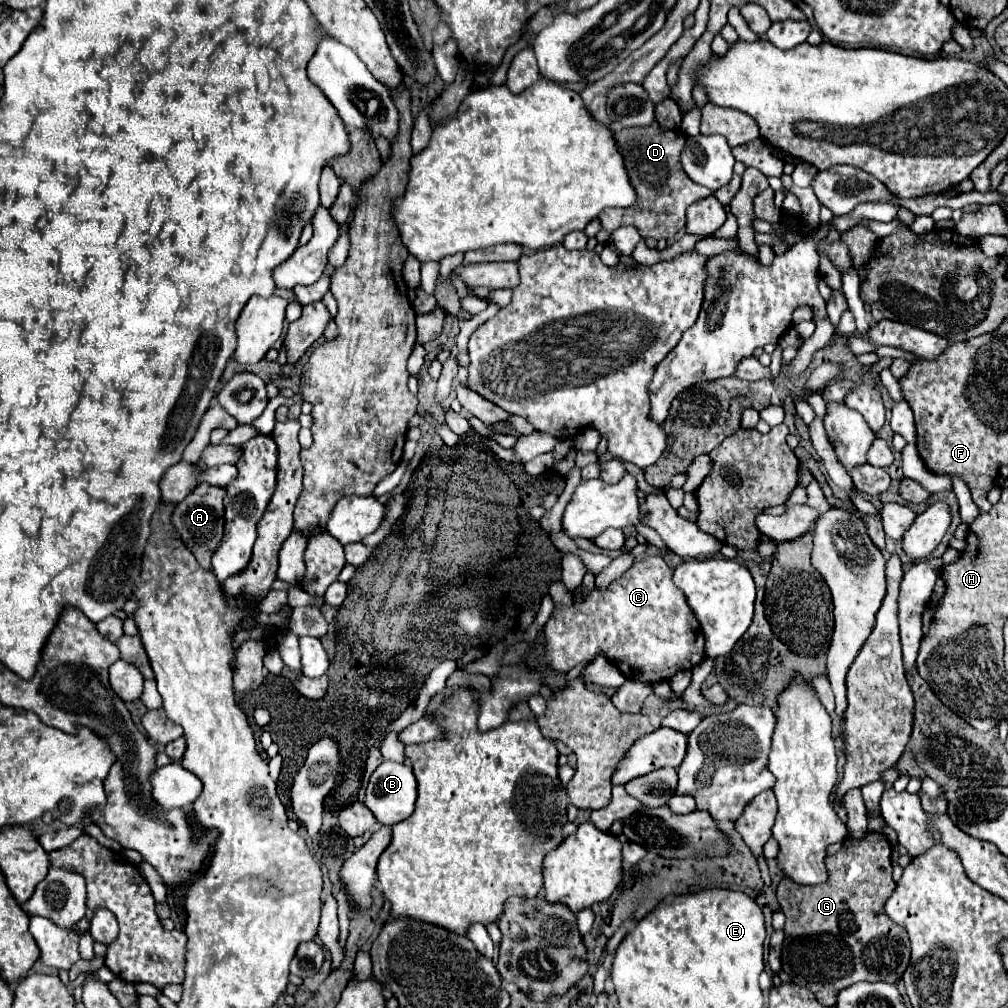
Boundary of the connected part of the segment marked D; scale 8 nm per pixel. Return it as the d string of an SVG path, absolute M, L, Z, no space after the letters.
M657 122L647 128L623 128L615 132L615 140L619 150L625 158L625 168L629 172L629 180L637 192L637 204L629 208L605 208L599 220L603 230L613 232L619 226L635 226L641 238L655 238L655 240L669 240L685 226L685 210L695 200L707 198L713 192L689 180L683 172L679 154L685 146L687 136L681 130L661 130Z

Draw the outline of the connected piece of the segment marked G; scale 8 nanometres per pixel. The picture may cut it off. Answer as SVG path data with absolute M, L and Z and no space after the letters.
M867 832L863 840L845 838L841 850L825 860L829 878L821 886L799 886L789 878L783 878L777 886L777 902L785 914L785 940L783 940L783 972L803 988L809 988L817 1000L825 1006L837 1004L837 994L857 982L889 982L895 984L909 964L909 936L891 922L883 912L885 900L895 890L891 878L891 844L879 832Z

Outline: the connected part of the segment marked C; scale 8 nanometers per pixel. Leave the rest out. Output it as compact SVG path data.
M647 556L635 562L619 580L613 580L605 590L593 588L583 602L573 602L571 606L555 604L551 618L545 622L545 652L543 660L553 672L569 672L577 664L591 662L599 652L613 662L621 674L629 680L639 680L647 684L671 680L681 670L691 670L705 658L705 636L699 628L699 620L691 612L683 592L671 580L673 570L665 564L661 556Z

